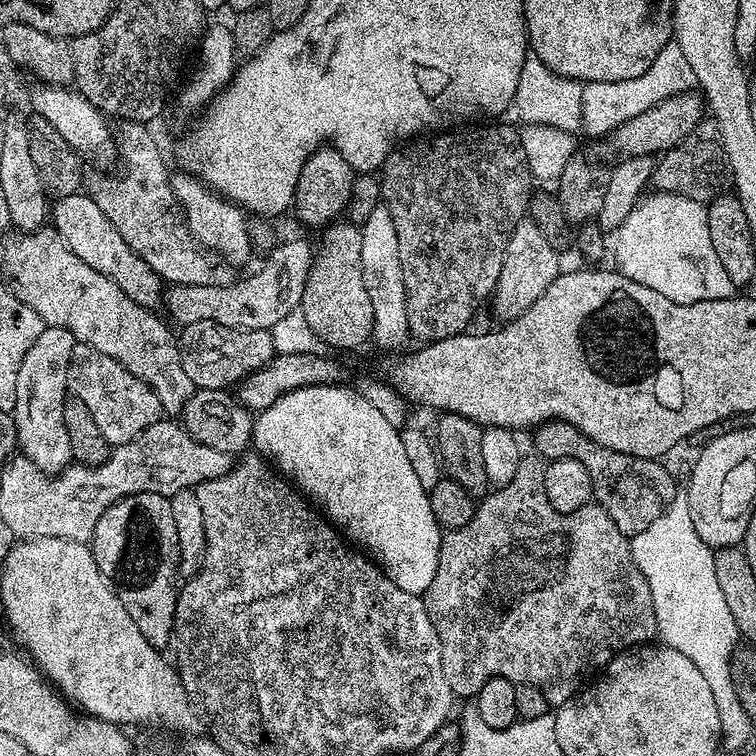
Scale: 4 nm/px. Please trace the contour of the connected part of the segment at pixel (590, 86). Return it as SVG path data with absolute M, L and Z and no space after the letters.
M668 41L645 74L619 82L592 82L583 85L581 129L590 136L605 137L622 122L639 116L651 105L657 105L672 95L693 91L696 85L696 75L690 67L690 62L681 53L676 41Z

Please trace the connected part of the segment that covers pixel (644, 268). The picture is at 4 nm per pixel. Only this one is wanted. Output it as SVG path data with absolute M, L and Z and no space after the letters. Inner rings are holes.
M656 190L651 194L645 195L636 208L630 210L626 222L615 229L615 267L626 278L634 278L634 282L642 282L642 286L650 286L650 290L658 290L658 294L666 294L666 298L679 304L730 298L734 294L734 286L730 282L730 274L726 274L722 262L718 262L718 254L714 254L707 207L701 201L686 198L679 192Z

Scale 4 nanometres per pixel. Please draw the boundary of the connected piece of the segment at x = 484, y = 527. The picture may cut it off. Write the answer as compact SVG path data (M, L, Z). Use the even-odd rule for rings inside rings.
M521 455L518 474L514 474L510 483L489 491L488 495L477 503L474 518L470 518L466 526L445 531L440 537L438 570L434 570L434 582L430 582L428 591L424 593L422 599L430 614L430 622L434 622L438 642L442 646L442 670L452 687L452 695L456 698L460 696L475 698L478 690L482 690L482 686L486 686L490 678L501 676L514 685L538 686L546 694L549 705L559 706L571 700L581 688L585 687L590 678L595 677L598 670L608 665L617 652L647 645L655 641L658 636L654 598L650 594L646 578L634 562L629 537L625 536L622 530L618 530L618 526L614 526L610 514L606 514L606 510L595 502L573 512L554 510L554 506L550 506L546 498L545 461L539 455L531 455Z

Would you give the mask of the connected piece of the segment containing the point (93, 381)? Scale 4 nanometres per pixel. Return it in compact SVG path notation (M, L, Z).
M79 342L72 352L67 370L67 384L69 393L80 398L89 407L98 430L113 447L132 441L142 430L156 424L164 412L158 396L148 383L130 374L110 355L102 354L101 351Z

